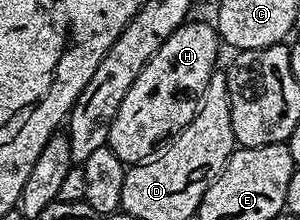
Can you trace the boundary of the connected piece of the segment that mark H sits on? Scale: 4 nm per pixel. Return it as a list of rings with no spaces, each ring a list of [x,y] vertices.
[[[187,22],[175,30],[171,36],[152,54],[152,58],[140,70],[136,82],[124,94],[124,102],[120,102],[120,110],[110,127],[110,138],[108,147],[120,158],[122,163],[127,166],[144,164],[148,160],[161,154],[167,145],[167,141],[178,135],[183,128],[192,122],[192,118],[198,112],[198,105],[201,101],[204,90],[212,78],[212,74],[219,67],[218,48],[220,49],[220,37],[217,27],[210,24],[193,24]]]

